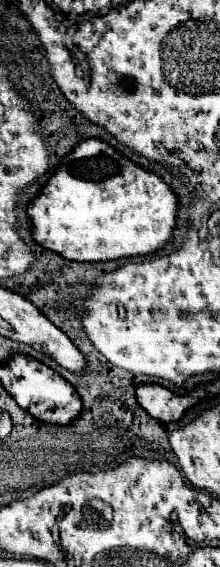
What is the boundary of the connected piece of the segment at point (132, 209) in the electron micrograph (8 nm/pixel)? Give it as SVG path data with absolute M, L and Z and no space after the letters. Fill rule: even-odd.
M92 137L62 159L44 191L32 201L28 215L32 219L32 235L42 247L70 261L116 261L160 251L172 241L178 217L178 197L158 173L136 165L106 141Z

